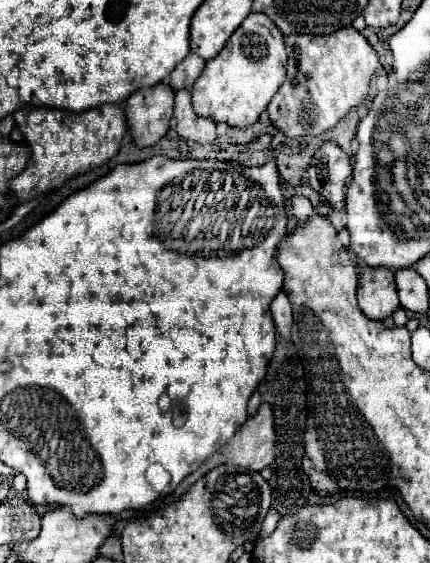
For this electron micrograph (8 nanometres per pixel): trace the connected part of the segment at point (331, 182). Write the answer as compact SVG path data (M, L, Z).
M334 142L322 144L316 150L306 174L308 186L340 212L346 204L346 186L352 174L352 164L346 152Z

